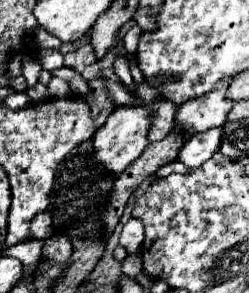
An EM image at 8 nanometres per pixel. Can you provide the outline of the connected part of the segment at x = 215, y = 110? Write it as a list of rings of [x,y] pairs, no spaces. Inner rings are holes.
[[[231,79],[227,81],[219,81],[219,85],[215,85],[215,89],[195,101],[187,101],[187,105],[179,107],[177,115],[175,115],[175,129],[181,131],[185,137],[193,137],[197,133],[203,133],[203,131],[209,131],[209,129],[215,129],[215,127],[223,127],[225,121],[227,121],[227,113],[231,111],[231,101],[225,99],[225,93],[227,93],[227,85],[229,85]]]

